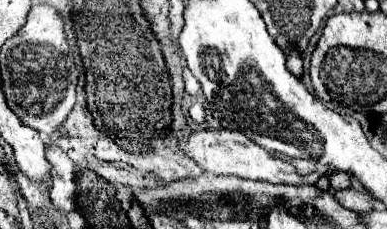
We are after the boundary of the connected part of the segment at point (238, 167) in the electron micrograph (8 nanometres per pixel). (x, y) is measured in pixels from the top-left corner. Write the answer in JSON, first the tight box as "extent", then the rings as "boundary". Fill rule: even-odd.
{"extent":[179,129,325,185],"boundary":[[[211,129],[211,131],[193,131],[187,143],[179,143],[179,149],[193,157],[203,169],[217,173],[217,175],[237,175],[243,179],[255,179],[255,181],[267,181],[267,183],[283,183],[283,185],[315,185],[323,175],[325,169],[317,167],[315,171],[301,175],[297,173],[295,165],[291,161],[283,161],[273,157],[267,149],[259,147],[251,139],[247,139],[239,131],[227,131],[227,129]]]}

